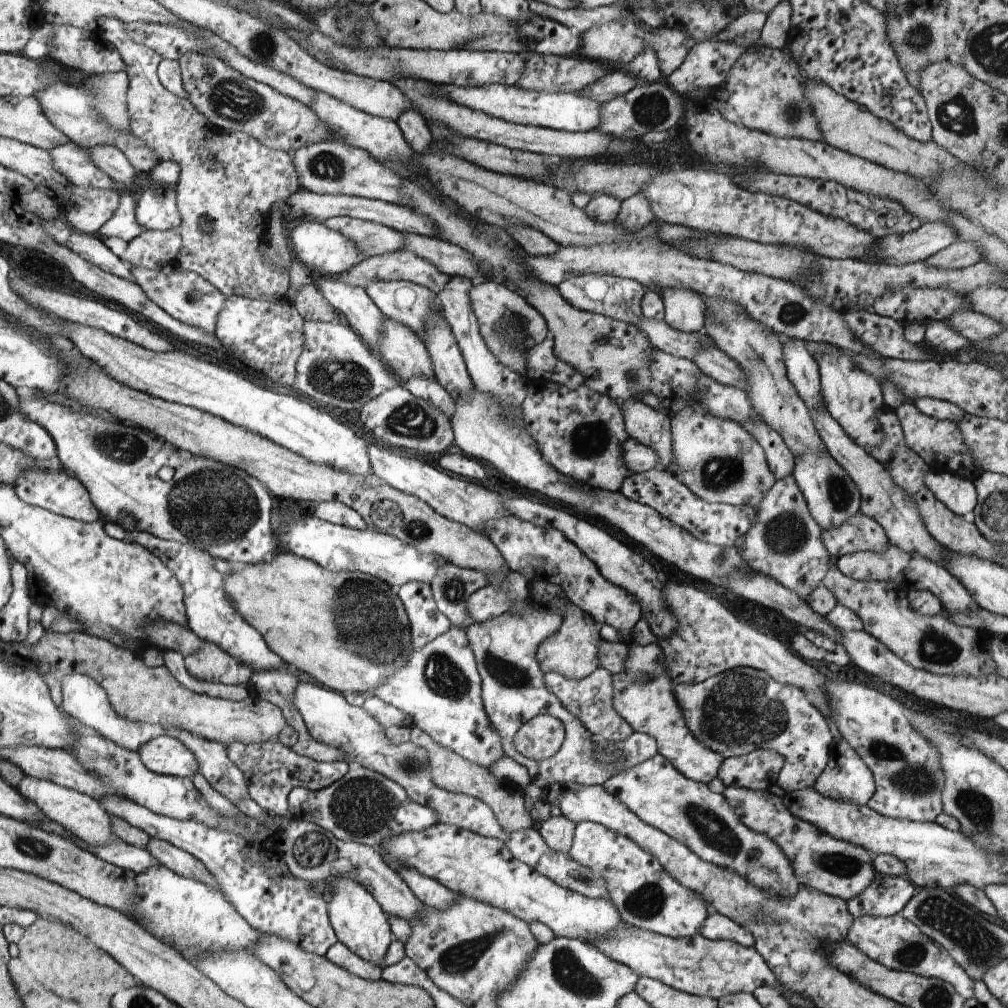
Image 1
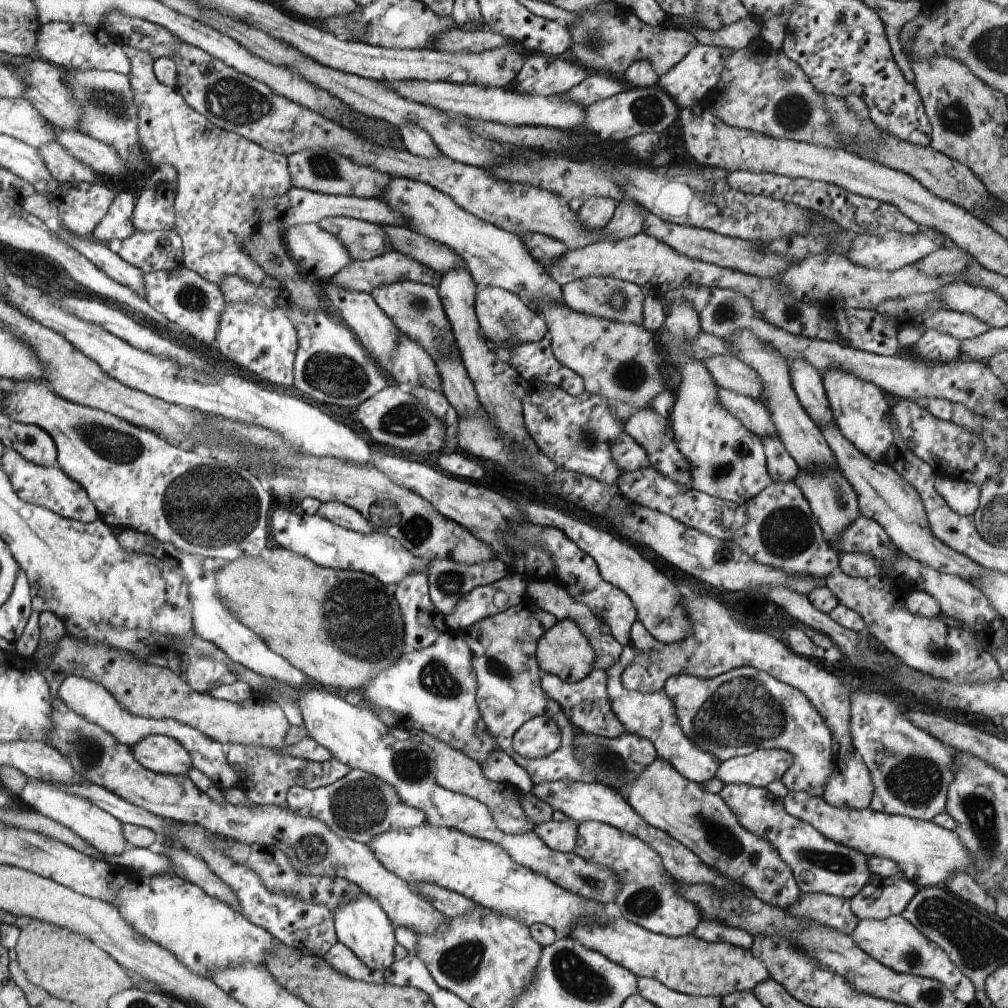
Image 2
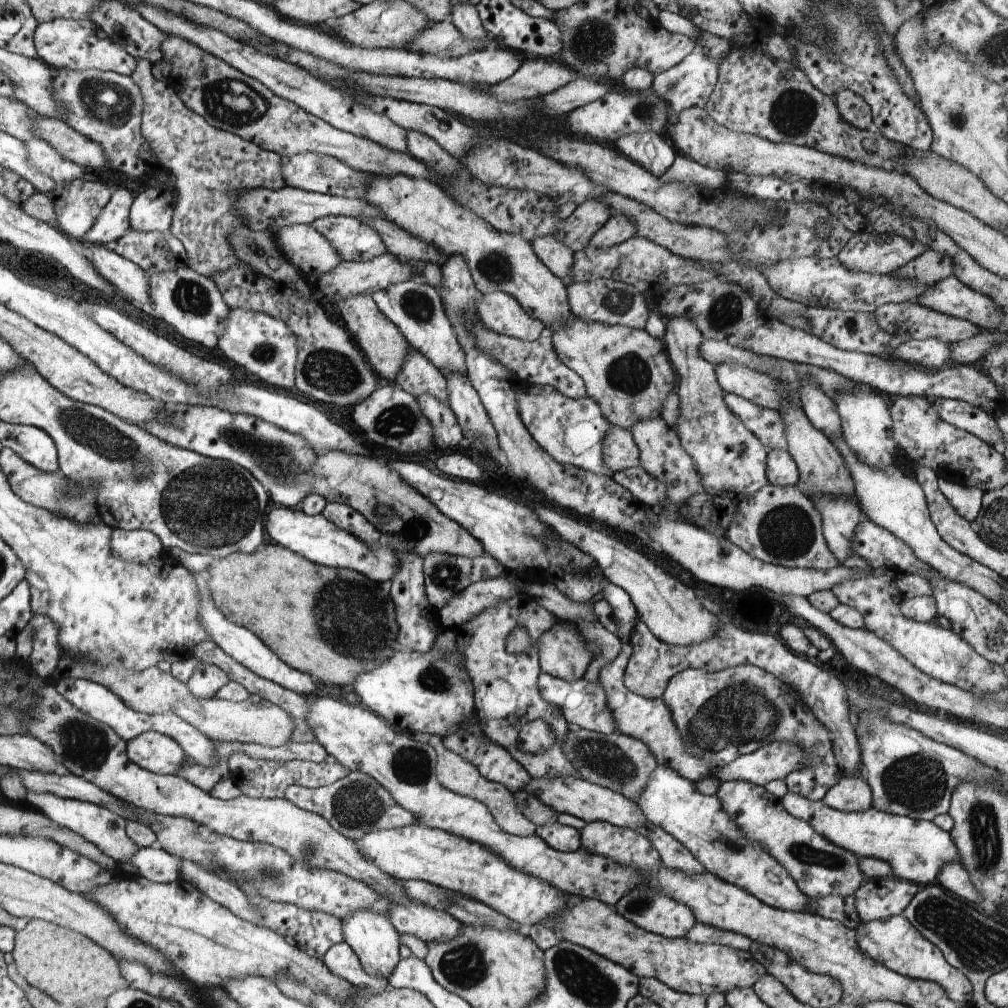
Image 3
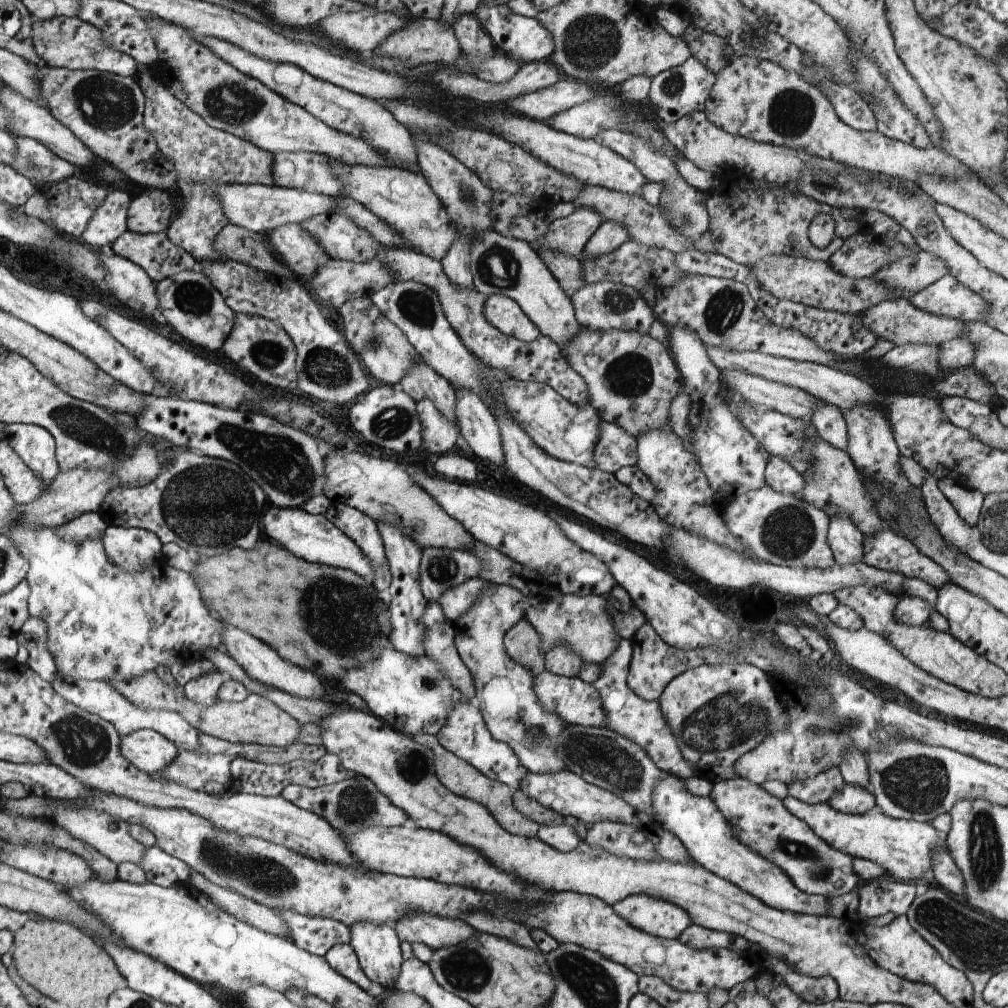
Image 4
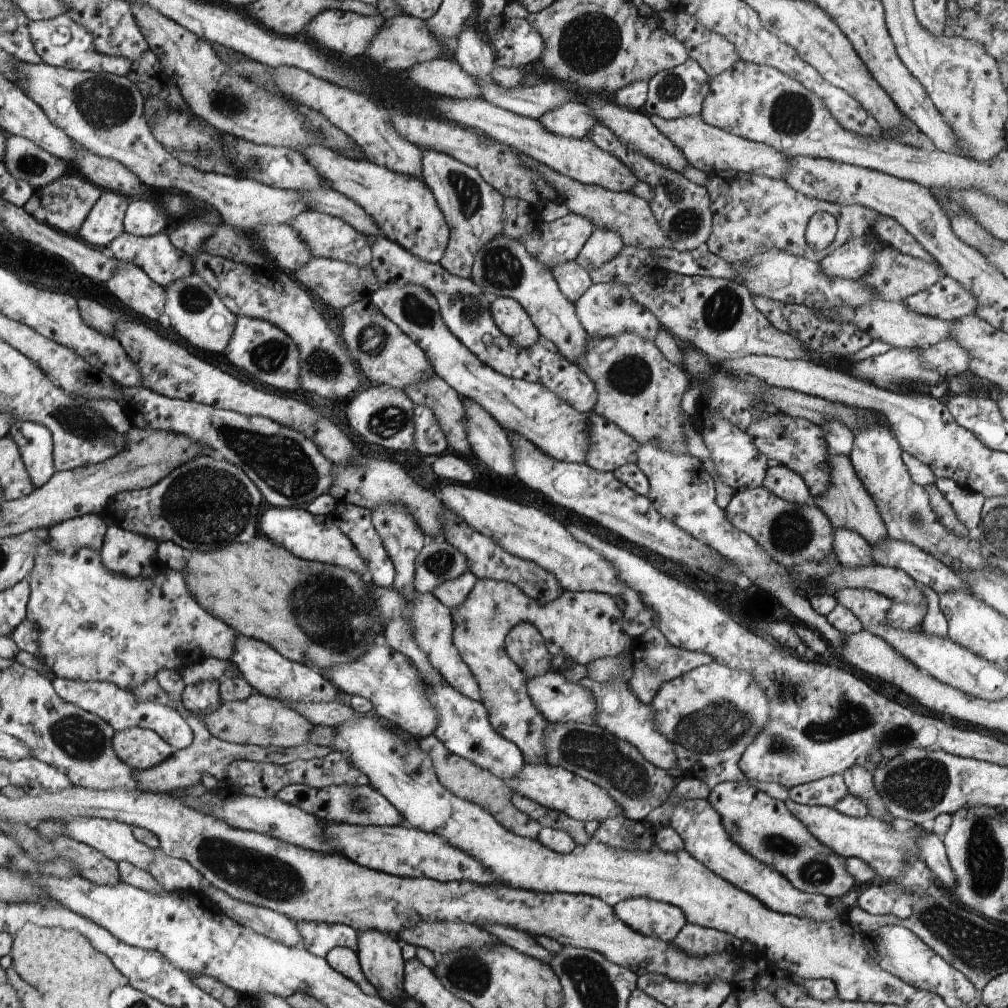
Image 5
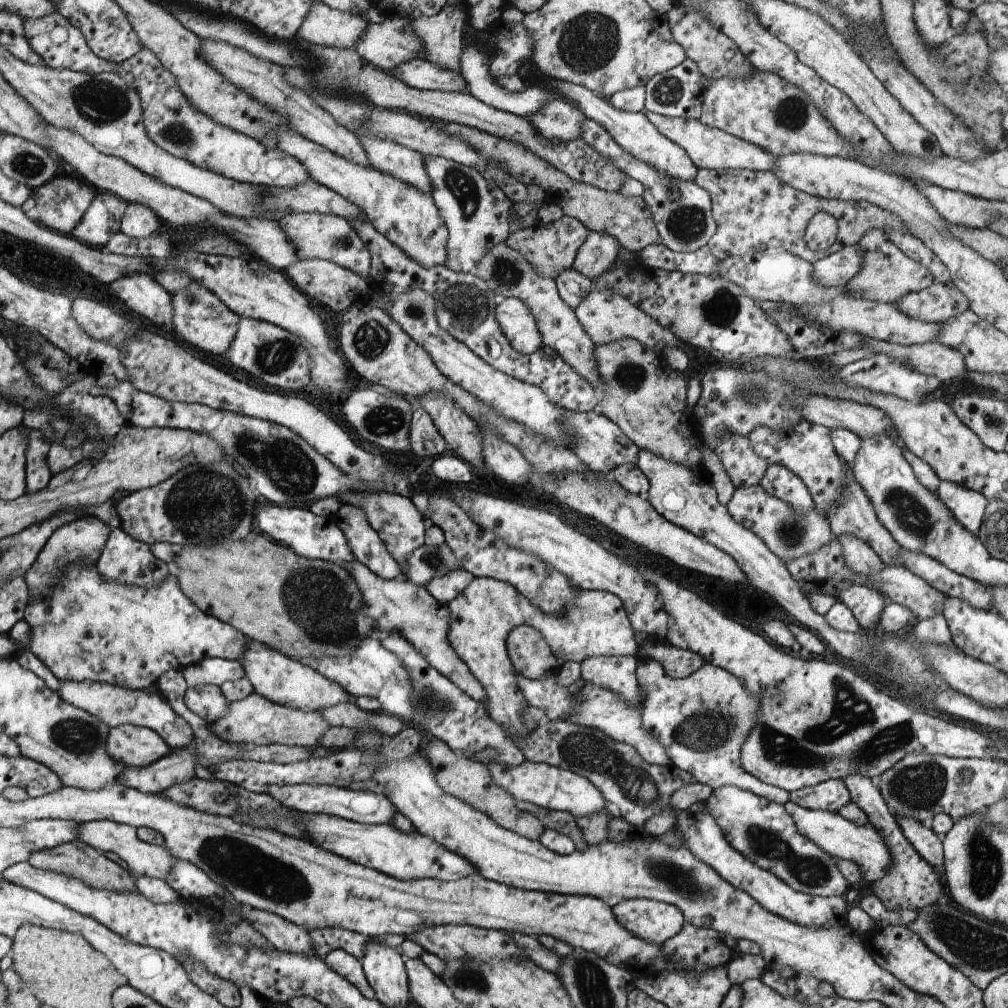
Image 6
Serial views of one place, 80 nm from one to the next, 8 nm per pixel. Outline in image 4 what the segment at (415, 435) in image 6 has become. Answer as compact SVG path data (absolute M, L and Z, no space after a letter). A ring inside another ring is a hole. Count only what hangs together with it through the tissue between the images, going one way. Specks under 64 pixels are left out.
M430 400L417 402L416 413L419 415L420 425L423 427L421 449L440 455L443 452L447 453L453 444L460 443L457 427L454 427Z

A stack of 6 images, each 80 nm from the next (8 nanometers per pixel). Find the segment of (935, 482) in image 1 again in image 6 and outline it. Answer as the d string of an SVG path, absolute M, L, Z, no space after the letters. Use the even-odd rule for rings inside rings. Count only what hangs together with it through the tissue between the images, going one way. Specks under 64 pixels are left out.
M940 481L937 497L963 528L974 535L978 532L988 503L980 492L951 481Z

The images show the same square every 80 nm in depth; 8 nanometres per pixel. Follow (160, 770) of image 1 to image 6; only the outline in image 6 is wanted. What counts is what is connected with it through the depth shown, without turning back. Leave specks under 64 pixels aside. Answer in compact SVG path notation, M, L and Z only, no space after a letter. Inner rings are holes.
M130 724L111 727L104 747L116 763L125 767L147 766L171 750L153 729Z

